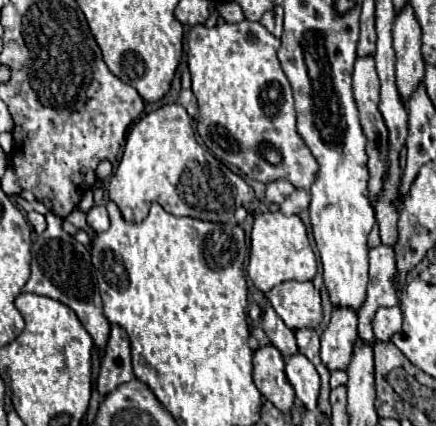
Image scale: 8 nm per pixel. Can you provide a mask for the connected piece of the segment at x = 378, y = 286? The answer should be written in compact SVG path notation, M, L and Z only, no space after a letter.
M376 246L370 250L370 284L368 284L368 298L358 312L358 338L360 340L374 340L372 332L372 316L380 306L394 306L398 302L396 290L392 286L392 278L396 276L396 262L392 246Z

